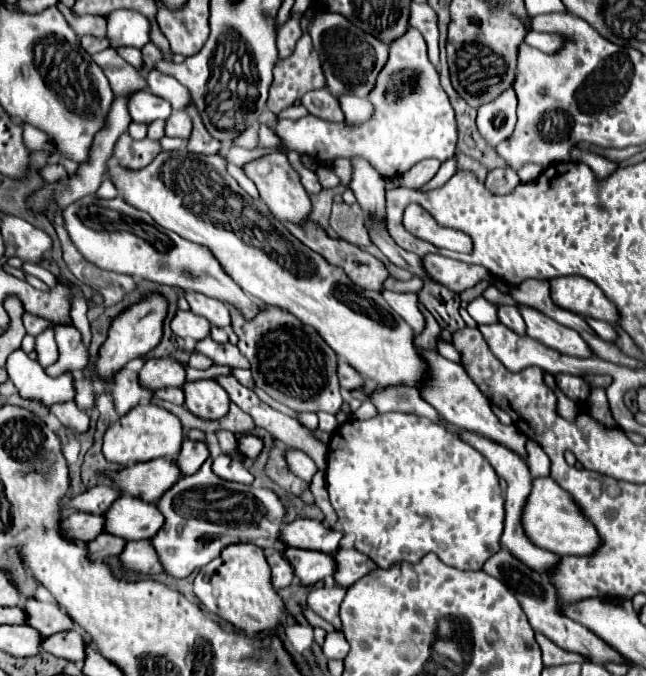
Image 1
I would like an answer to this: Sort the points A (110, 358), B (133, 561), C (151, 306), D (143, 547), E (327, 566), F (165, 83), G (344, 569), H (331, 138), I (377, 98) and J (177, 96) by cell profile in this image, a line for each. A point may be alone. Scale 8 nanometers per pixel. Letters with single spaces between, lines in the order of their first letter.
A C
B D
E
F J
G
H I

